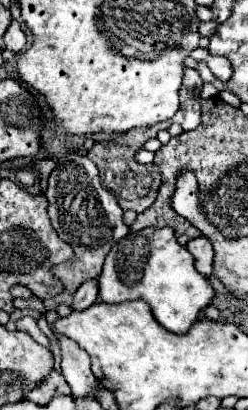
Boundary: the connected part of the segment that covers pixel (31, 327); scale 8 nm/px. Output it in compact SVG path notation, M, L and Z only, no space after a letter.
M24 316L24 318L20 318L20 320L16 320L16 328L20 330L20 332L26 332L26 334L30 334L38 344L42 344L42 346L50 346L50 340L46 338L46 334L38 328L38 324L36 324L36 320L32 318L32 316Z

